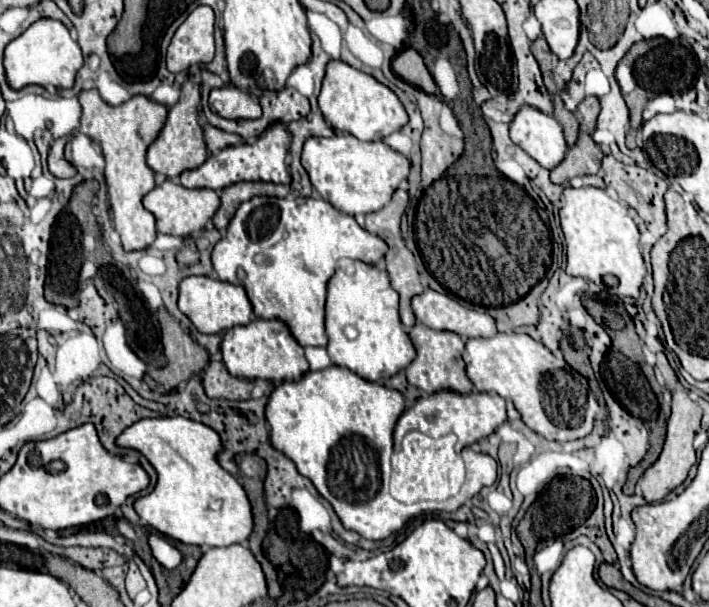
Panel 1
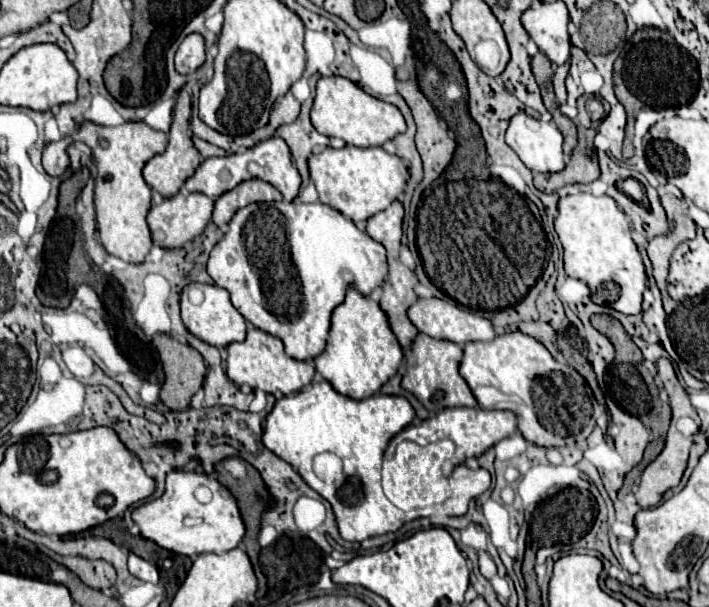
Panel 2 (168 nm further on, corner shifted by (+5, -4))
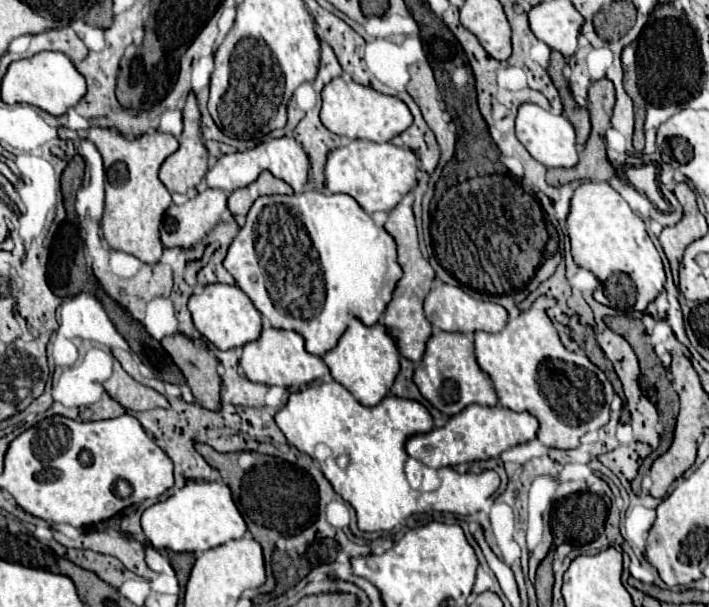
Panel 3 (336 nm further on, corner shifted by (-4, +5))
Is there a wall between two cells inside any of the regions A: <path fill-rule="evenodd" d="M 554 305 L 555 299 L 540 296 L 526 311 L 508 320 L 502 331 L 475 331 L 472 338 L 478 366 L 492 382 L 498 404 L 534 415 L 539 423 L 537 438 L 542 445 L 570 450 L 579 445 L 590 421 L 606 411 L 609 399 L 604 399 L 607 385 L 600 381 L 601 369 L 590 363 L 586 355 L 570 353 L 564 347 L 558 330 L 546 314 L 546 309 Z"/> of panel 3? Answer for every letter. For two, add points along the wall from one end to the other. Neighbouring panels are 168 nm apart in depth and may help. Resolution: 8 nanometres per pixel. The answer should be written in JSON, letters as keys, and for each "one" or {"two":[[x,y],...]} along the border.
{"A":"one"}

